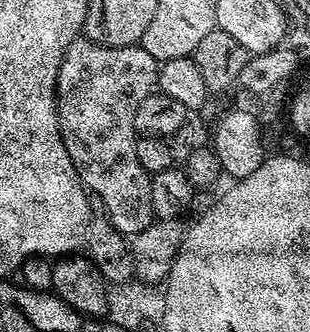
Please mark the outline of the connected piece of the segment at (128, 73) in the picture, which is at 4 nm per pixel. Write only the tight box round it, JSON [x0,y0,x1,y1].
[56,38,158,238]

